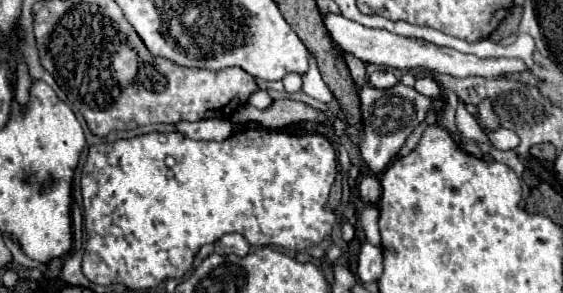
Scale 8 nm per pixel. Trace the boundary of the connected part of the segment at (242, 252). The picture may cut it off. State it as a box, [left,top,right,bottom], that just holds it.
[215,233,249,257]

